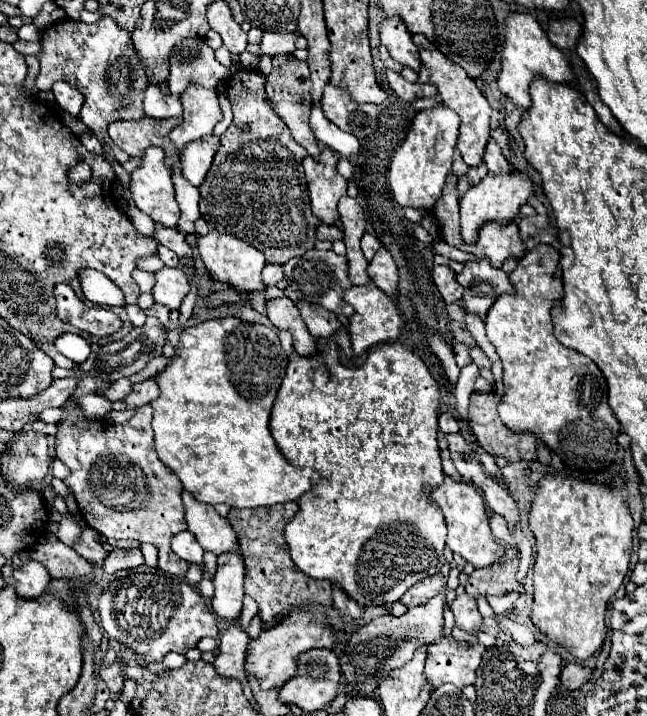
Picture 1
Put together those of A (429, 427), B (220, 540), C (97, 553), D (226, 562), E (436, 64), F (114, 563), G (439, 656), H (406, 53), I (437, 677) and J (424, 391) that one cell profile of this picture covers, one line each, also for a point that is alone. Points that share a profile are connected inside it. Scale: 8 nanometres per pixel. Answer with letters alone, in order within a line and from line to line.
A J
B
C
D
E
F
G I
H

